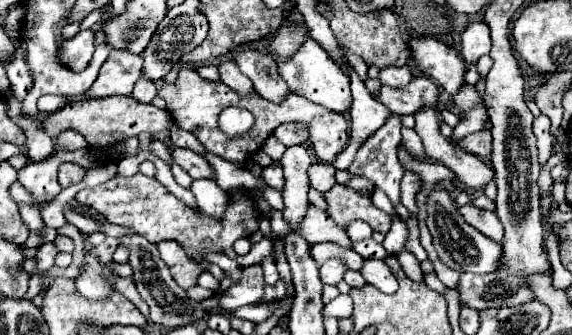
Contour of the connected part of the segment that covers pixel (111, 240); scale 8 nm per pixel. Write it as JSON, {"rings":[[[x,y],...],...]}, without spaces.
{"rings":[[[106,237],[100,245],[86,251],[84,265],[80,267],[78,277],[74,279],[76,291],[86,299],[108,299],[114,295],[114,287],[110,281],[118,279],[116,273],[110,271],[108,263],[112,261],[114,249],[119,243],[114,237]]]}

